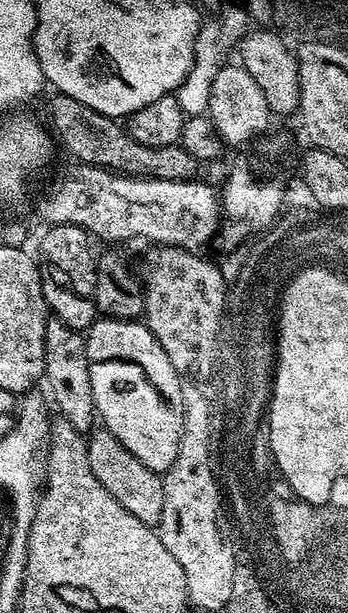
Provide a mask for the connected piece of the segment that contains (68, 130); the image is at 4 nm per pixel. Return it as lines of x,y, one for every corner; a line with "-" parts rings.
54,95
54,98
46,105
46,113
50,116
48,128
57,144
62,145
71,153
75,162
84,165
99,165
102,169
109,169
119,175
145,175
155,181
193,181
197,169
200,169
200,162
188,151
184,151
181,144
169,145
168,147
144,147
136,143
134,139
127,135
125,128
115,118
105,117
100,111
92,111
92,107
84,107
71,97

